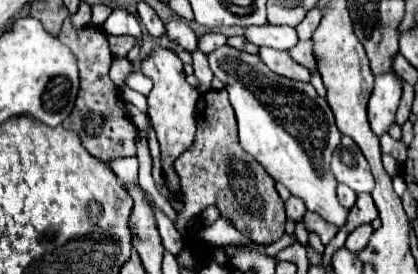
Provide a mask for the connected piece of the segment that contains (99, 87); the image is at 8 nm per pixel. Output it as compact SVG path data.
M68 16L58 38L74 52L80 70L80 92L74 110L70 118L64 122L64 126L78 132L84 148L106 164L118 158L136 156L136 126L128 118L128 114L120 108L120 90L114 86L114 82L108 76L114 60L108 48L108 36L98 26L74 28Z

